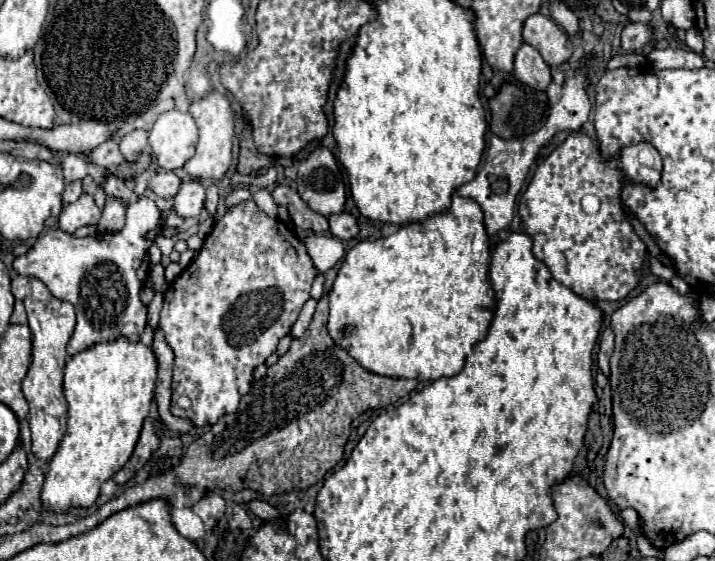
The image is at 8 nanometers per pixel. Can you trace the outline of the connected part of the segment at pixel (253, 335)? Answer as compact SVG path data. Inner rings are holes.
M242 201L234 207L230 207L226 211L226 215L222 219L218 219L214 223L214 229L212 233L206 237L204 241L204 247L198 251L198 257L180 273L180 277L172 283L172 297L164 297L164 307L160 311L160 327L166 335L166 341L168 345L172 347L174 355L176 355L176 363L174 363L174 381L172 381L172 415L176 417L182 417L182 419L188 419L192 421L194 427L210 427L214 425L222 415L226 413L234 413L238 409L238 403L240 403L240 397L246 395L250 389L252 389L252 383L254 383L254 369L264 363L272 353L276 353L276 347L280 343L282 337L286 337L292 329L292 325L296 323L298 315L300 315L300 309L302 305L310 299L310 287L312 287L312 281L316 277L316 267L304 247L304 243L294 235L292 229L288 229L282 221L278 219L272 219L268 217L254 201ZM178 397L188 397L190 399L190 409L182 409L178 407Z

